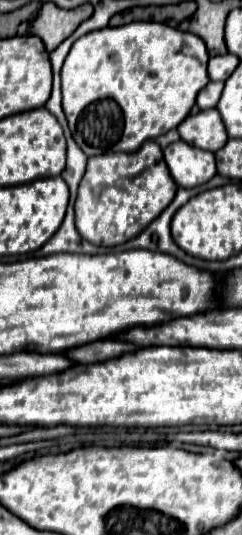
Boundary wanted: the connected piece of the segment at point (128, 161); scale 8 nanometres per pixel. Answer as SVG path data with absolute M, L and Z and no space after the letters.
M149 140L133 154L115 152L93 156L79 184L75 224L81 236L97 246L117 246L141 234L173 200L177 184L163 160L161 148Z

